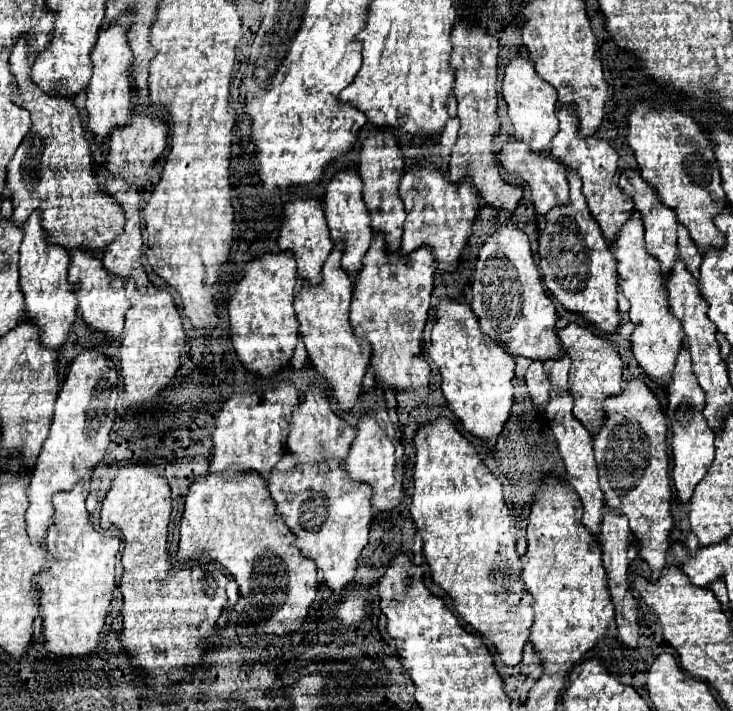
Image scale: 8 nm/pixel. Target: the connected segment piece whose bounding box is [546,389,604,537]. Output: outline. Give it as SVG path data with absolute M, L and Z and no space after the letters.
M552 389L550 403L546 407L546 419L550 423L550 429L558 443L558 451L562 455L562 461L566 467L566 479L568 479L570 487L574 489L574 493L582 501L582 507L584 507L582 525L586 529L590 529L592 535L598 537L600 525L602 525L604 493L600 491L600 485L598 485L598 471L596 471L596 461L594 461L594 453L592 453L592 437L586 431L586 427L582 427L582 423L572 415L572 405L574 405L574 399L568 393L554 393L554 389Z

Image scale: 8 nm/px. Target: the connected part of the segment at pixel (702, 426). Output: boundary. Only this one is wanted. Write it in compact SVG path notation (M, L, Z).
M684 347L682 353L678 355L672 383L668 385L668 409L666 409L668 419L672 423L672 443L670 443L672 445L672 461L674 461L672 481L676 487L678 501L682 505L686 505L690 501L694 487L698 485L698 481L702 481L702 477L706 475L706 471L710 469L710 465L714 461L714 433L702 415L704 403L706 403L704 391L692 373L690 353Z

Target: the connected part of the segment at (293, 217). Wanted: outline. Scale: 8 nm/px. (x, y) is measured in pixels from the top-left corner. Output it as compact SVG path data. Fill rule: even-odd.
M298 199L286 205L284 209L284 225L278 237L280 251L290 251L298 263L298 279L306 281L306 285L320 285L322 281L322 265L328 259L334 243L330 241L328 225L324 219L324 209L316 199Z

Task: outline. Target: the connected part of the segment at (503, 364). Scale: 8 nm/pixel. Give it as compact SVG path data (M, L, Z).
M452 299L440 301L428 353L440 369L442 393L448 409L460 419L464 431L484 443L498 437L510 419L510 409L514 405L514 357L480 333L478 319L468 303Z

